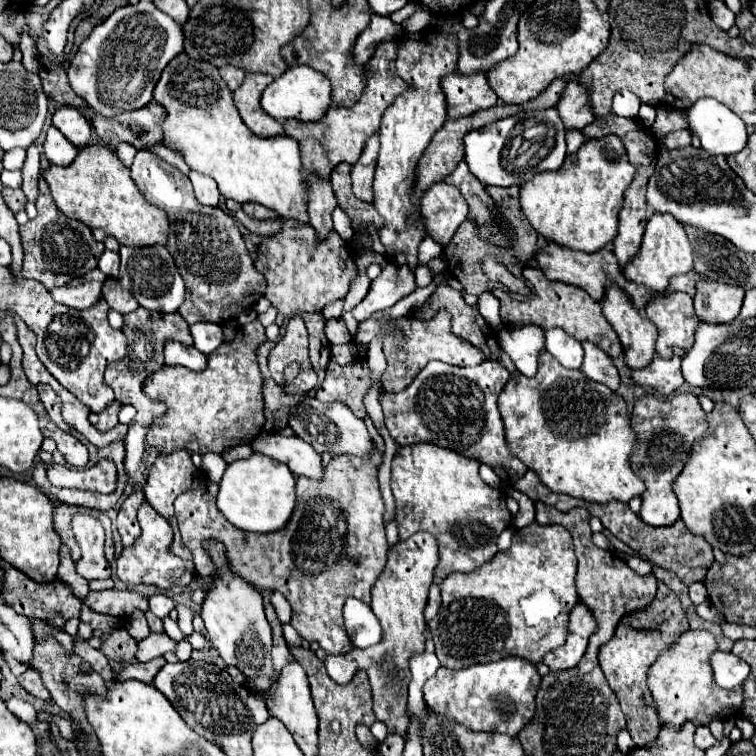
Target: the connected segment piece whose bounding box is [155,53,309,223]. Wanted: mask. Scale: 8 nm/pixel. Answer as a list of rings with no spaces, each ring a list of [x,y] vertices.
[[[185,53],[165,67],[155,101],[165,107],[163,145],[181,153],[185,163],[217,181],[219,193],[237,203],[259,203],[273,209],[283,219],[309,223],[307,187],[301,175],[299,143],[293,137],[257,137],[241,121],[233,105],[233,95],[221,79],[217,67],[193,61]]]

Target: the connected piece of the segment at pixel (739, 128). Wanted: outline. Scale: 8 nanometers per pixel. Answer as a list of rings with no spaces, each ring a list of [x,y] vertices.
[[[699,99],[683,113],[689,121],[689,131],[699,137],[701,147],[709,151],[711,155],[733,155],[733,153],[739,153],[747,145],[745,123],[735,113],[731,113],[731,109],[725,107],[723,103],[715,99]]]

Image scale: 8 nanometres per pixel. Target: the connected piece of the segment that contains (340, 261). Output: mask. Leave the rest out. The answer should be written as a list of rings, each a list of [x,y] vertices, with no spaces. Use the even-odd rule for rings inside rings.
[[[311,225],[285,227],[277,235],[263,239],[257,247],[255,269],[267,279],[265,297],[277,309],[277,325],[287,317],[315,313],[325,305],[343,299],[349,293],[351,281],[357,277],[355,257],[339,233],[333,229],[329,237],[317,239]]]

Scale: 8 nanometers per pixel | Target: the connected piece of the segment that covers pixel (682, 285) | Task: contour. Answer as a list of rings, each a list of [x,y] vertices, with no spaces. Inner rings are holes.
[[[691,271],[689,275],[677,275],[671,279],[669,291],[687,291],[689,295],[695,295],[695,283],[703,279],[701,275],[697,275],[695,271]]]

